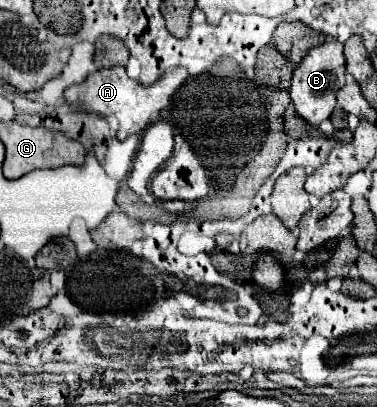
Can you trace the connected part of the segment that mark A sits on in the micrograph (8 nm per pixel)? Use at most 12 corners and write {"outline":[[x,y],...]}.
{"outline":[[125,67],[99,69],[65,91],[83,111],[115,115],[117,139],[143,133],[189,77],[145,87]]}

